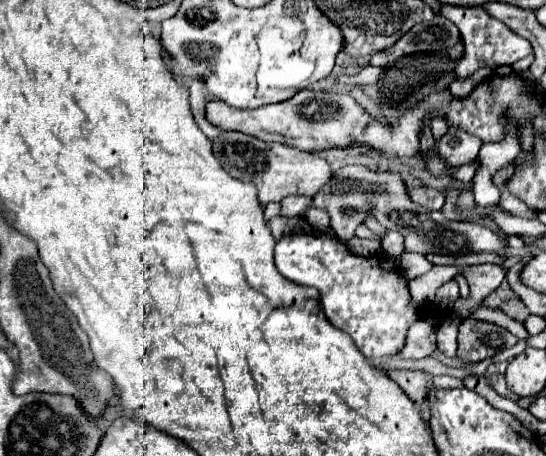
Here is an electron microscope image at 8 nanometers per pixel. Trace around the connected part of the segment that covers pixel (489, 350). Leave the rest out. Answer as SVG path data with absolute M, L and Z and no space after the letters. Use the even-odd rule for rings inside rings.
M464 320L458 330L458 358L466 364L476 364L516 344L516 338L506 330L490 322Z

